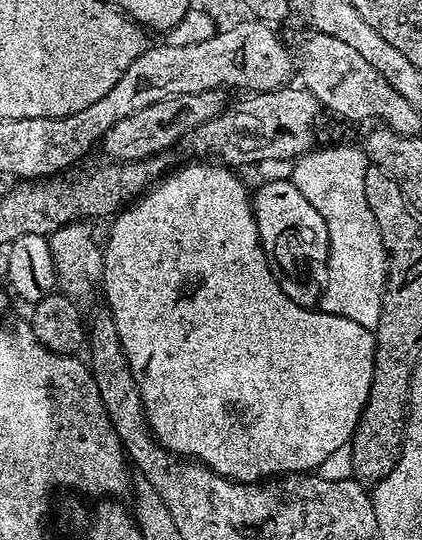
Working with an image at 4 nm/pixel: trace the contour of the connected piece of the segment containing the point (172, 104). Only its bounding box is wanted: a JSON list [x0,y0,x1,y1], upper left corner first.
[101,88,228,162]

